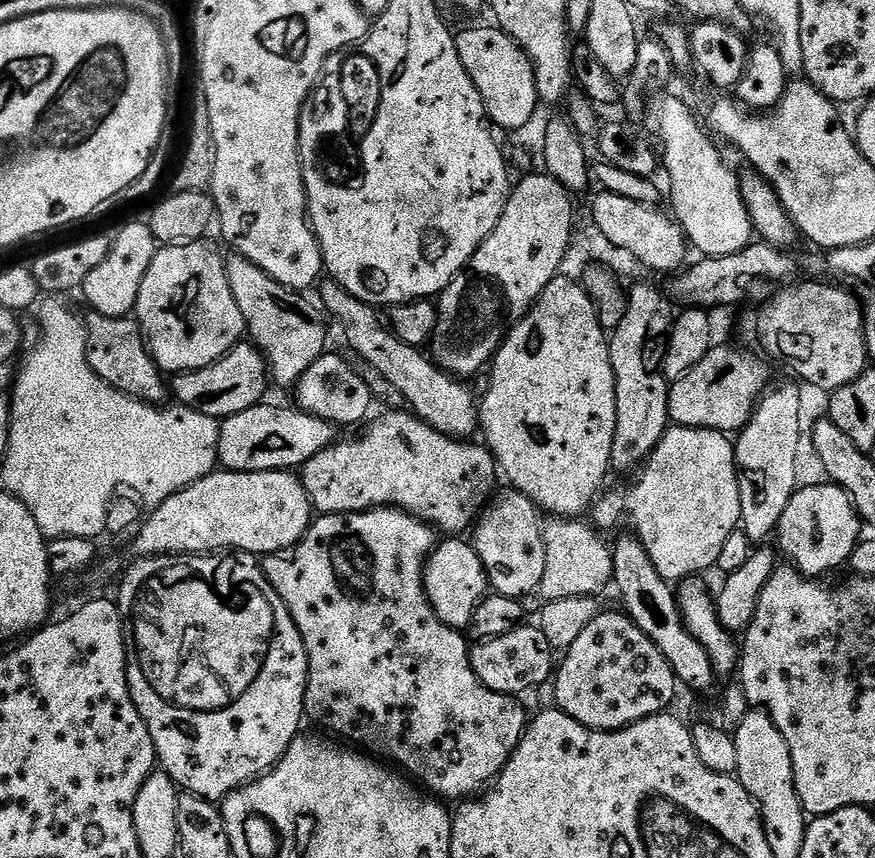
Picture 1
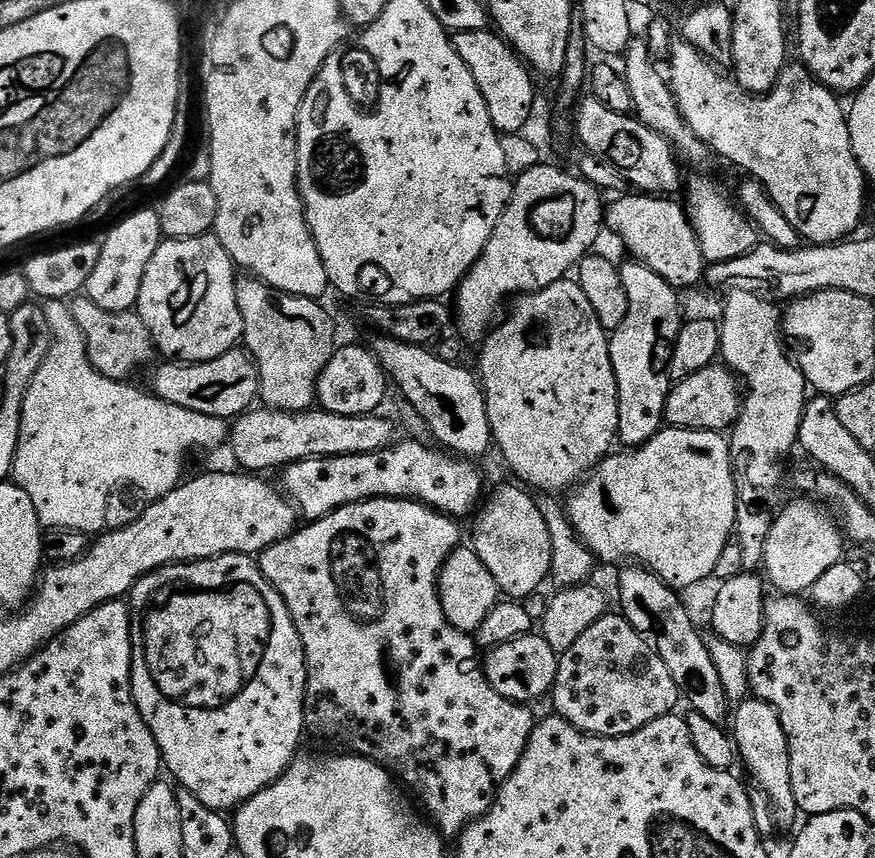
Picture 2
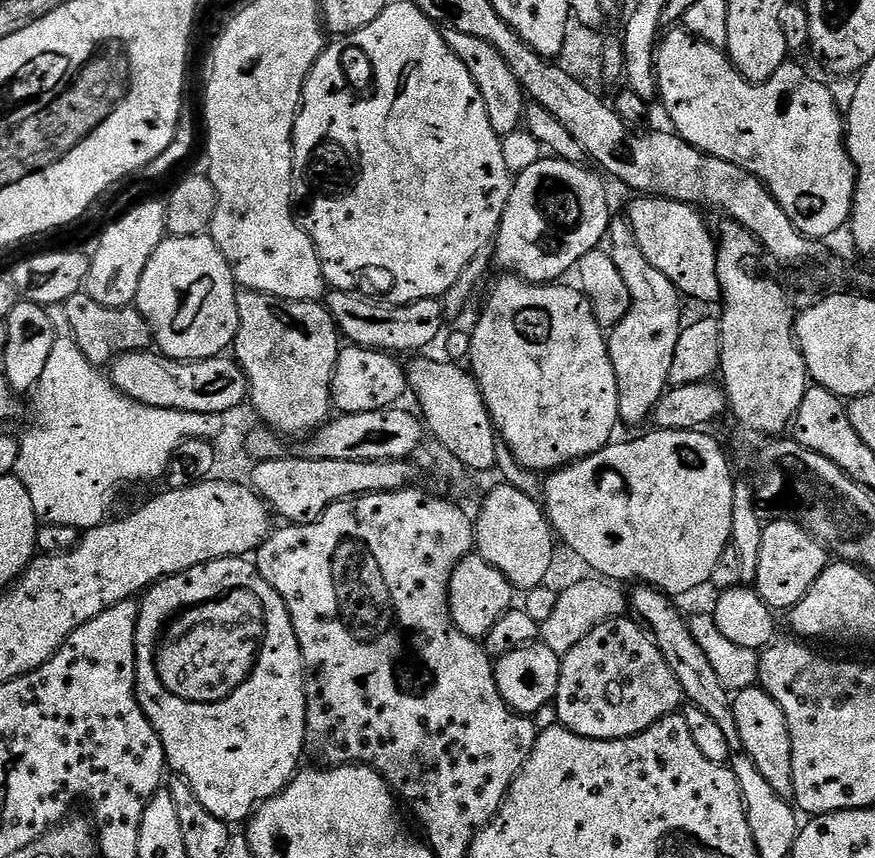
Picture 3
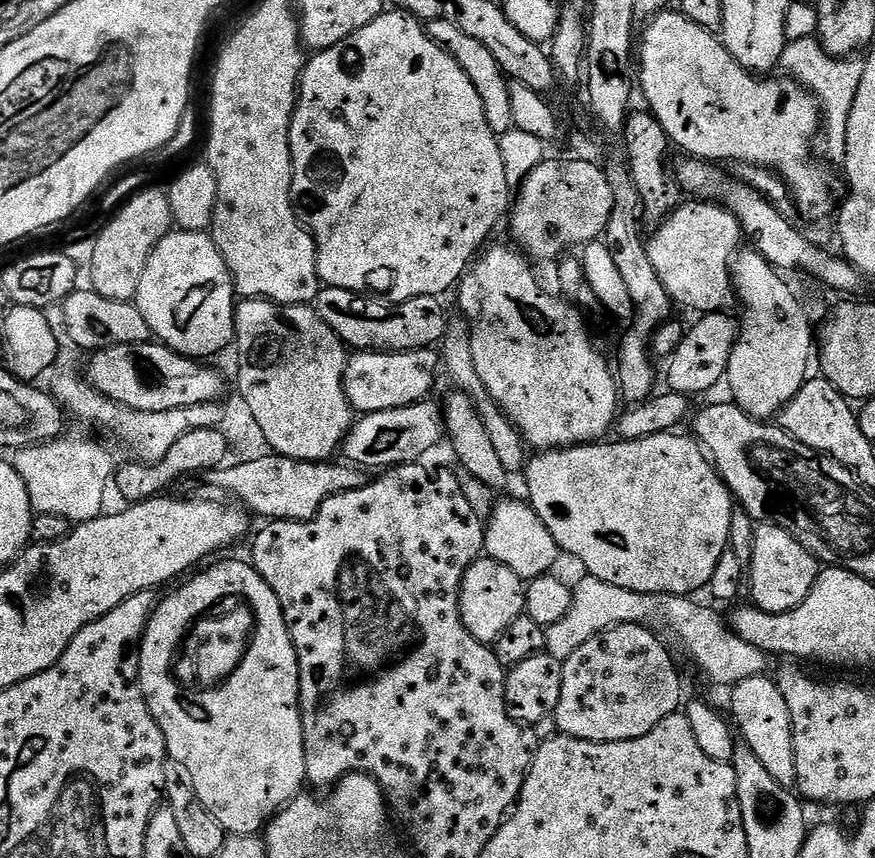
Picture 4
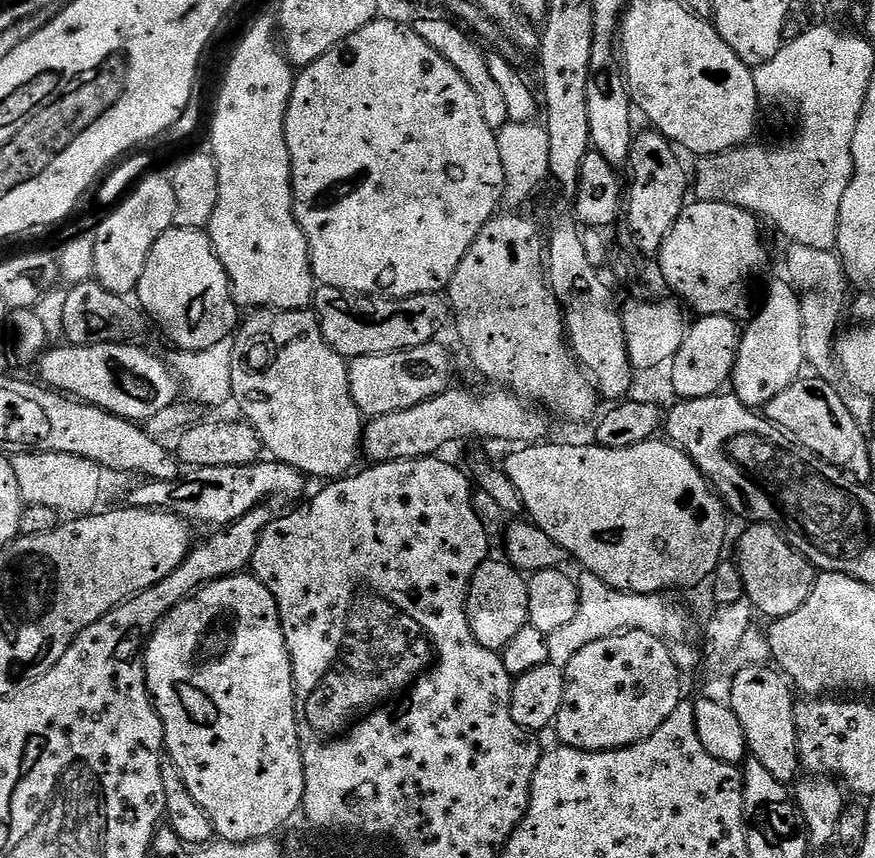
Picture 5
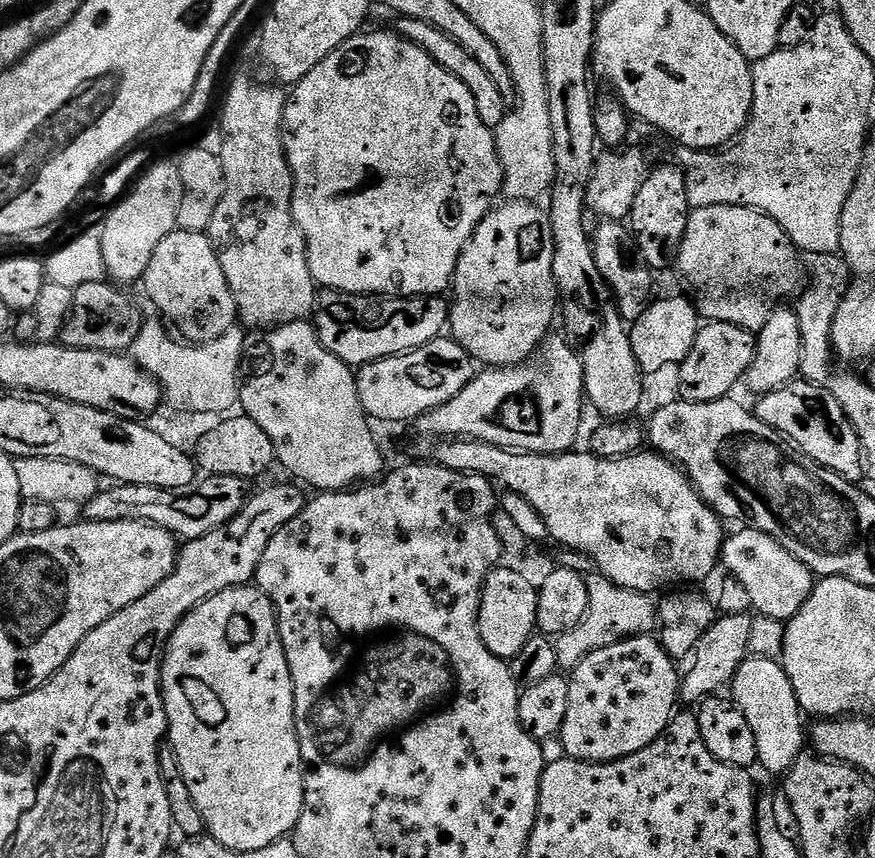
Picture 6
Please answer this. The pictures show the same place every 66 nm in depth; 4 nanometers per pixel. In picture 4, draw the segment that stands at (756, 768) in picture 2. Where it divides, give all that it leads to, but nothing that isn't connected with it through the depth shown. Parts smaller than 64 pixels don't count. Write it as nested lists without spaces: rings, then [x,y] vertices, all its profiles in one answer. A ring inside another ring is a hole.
[[[768,674],[746,678],[746,682],[735,684],[731,692],[730,716],[743,743],[748,744],[750,750],[754,750],[754,755],[760,759],[762,766],[766,766],[770,778],[789,786],[795,785],[796,759],[790,710],[786,710],[786,700],[782,698],[782,690],[776,685],[775,679]]]

